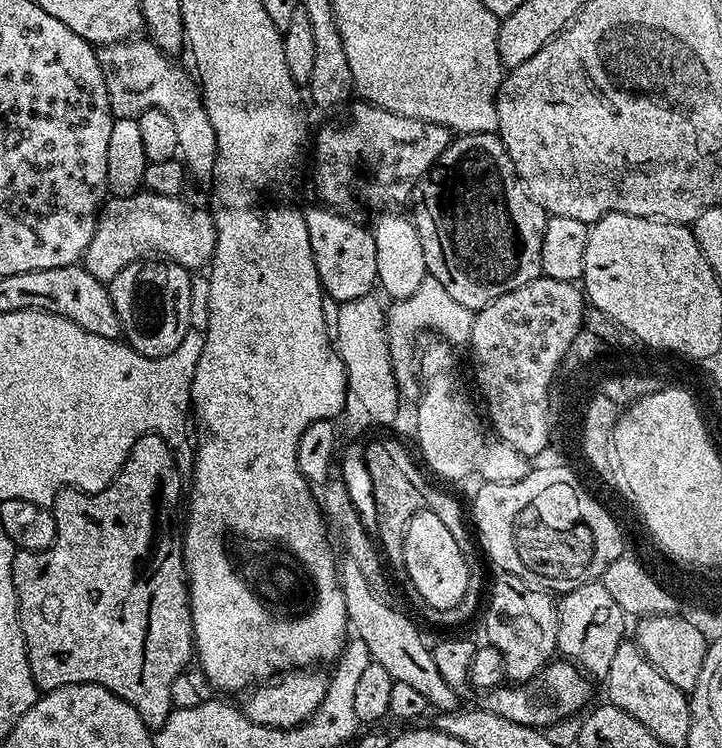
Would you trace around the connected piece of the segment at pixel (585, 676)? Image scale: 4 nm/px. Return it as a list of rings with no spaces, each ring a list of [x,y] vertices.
[[[556,658],[545,666],[533,680],[527,681],[523,686],[501,686],[487,689],[483,693],[482,707],[488,712],[498,714],[498,718],[506,718],[522,726],[548,730],[551,724],[560,724],[563,720],[568,720],[575,712],[583,713],[593,703],[591,682],[593,683],[589,673],[581,670],[571,660]]]

